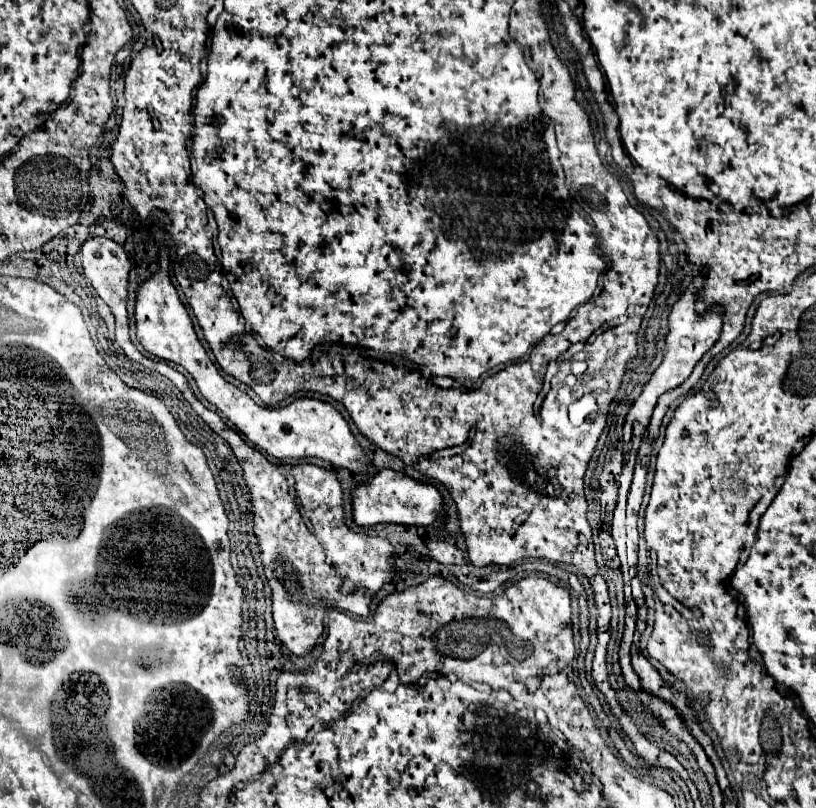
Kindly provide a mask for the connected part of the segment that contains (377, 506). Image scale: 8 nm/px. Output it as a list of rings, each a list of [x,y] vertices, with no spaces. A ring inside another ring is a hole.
[[[384,469],[378,475],[374,475],[368,483],[356,487],[352,493],[352,505],[354,505],[354,521],[358,525],[400,523],[400,525],[428,527],[434,525],[440,517],[444,517],[444,499],[432,483],[420,483],[392,469]]]

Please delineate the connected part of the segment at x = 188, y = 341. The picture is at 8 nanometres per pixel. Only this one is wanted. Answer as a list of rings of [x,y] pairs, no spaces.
[[[166,245],[160,247],[156,263],[158,263],[158,271],[152,273],[148,279],[144,279],[136,291],[134,317],[136,317],[138,343],[150,355],[182,365],[194,377],[204,399],[210,401],[218,411],[222,411],[256,447],[264,449],[268,455],[276,459],[316,457],[316,459],[332,463],[334,467],[344,467],[344,469],[350,469],[352,473],[368,475],[372,467],[368,459],[368,451],[352,435],[348,421],[340,415],[340,411],[334,405],[314,397],[300,397],[286,407],[278,407],[278,409],[264,407],[264,405],[256,405],[242,389],[228,383],[218,373],[216,365],[212,365],[202,343],[198,341],[192,321],[188,317],[188,311],[182,305],[178,291],[170,281],[170,275],[166,273],[170,269]]]

